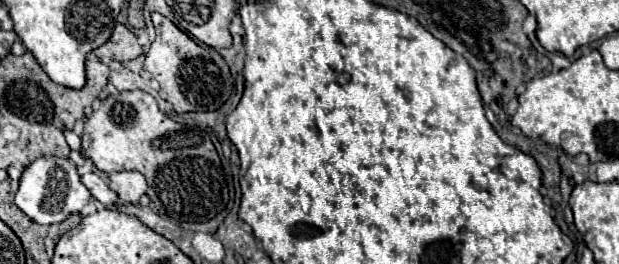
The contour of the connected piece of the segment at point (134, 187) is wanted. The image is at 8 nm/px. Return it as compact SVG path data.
M118 171L108 175L110 189L118 193L118 197L126 203L138 203L140 197L146 193L146 179L138 171Z

